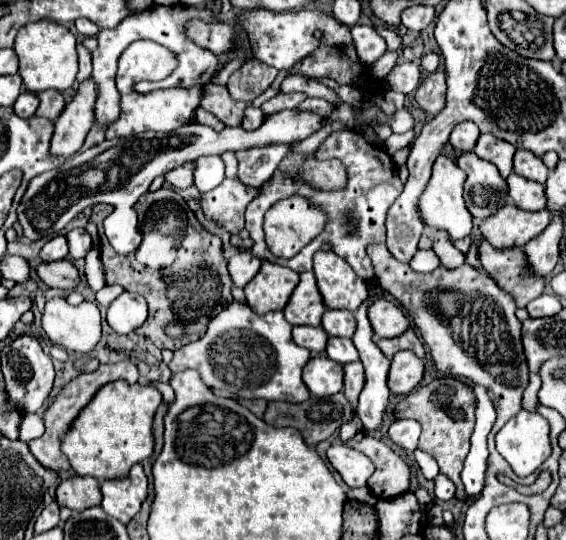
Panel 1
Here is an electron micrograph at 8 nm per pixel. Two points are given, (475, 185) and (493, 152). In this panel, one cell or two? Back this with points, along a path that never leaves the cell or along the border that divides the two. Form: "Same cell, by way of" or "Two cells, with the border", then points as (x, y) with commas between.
Two cells, with the border (473, 151), (480, 158), (488, 160), (488, 162), (494, 164), (494, 166), (498, 169), (500, 176), (506, 179)

